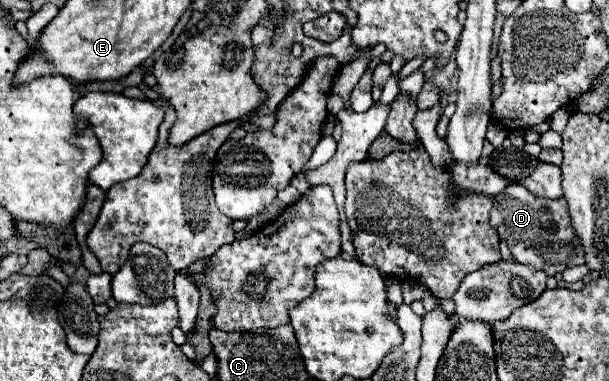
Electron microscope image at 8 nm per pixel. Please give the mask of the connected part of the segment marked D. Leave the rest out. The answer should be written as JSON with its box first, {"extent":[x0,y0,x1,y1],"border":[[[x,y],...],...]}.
{"extent":[490,184,584,276],"border":[[[510,184],[500,194],[494,196],[490,224],[498,230],[498,236],[506,240],[512,256],[518,262],[530,264],[546,272],[548,276],[584,264],[582,244],[574,232],[574,226],[570,224],[570,214],[564,198],[542,200],[532,196],[524,186]]]}

